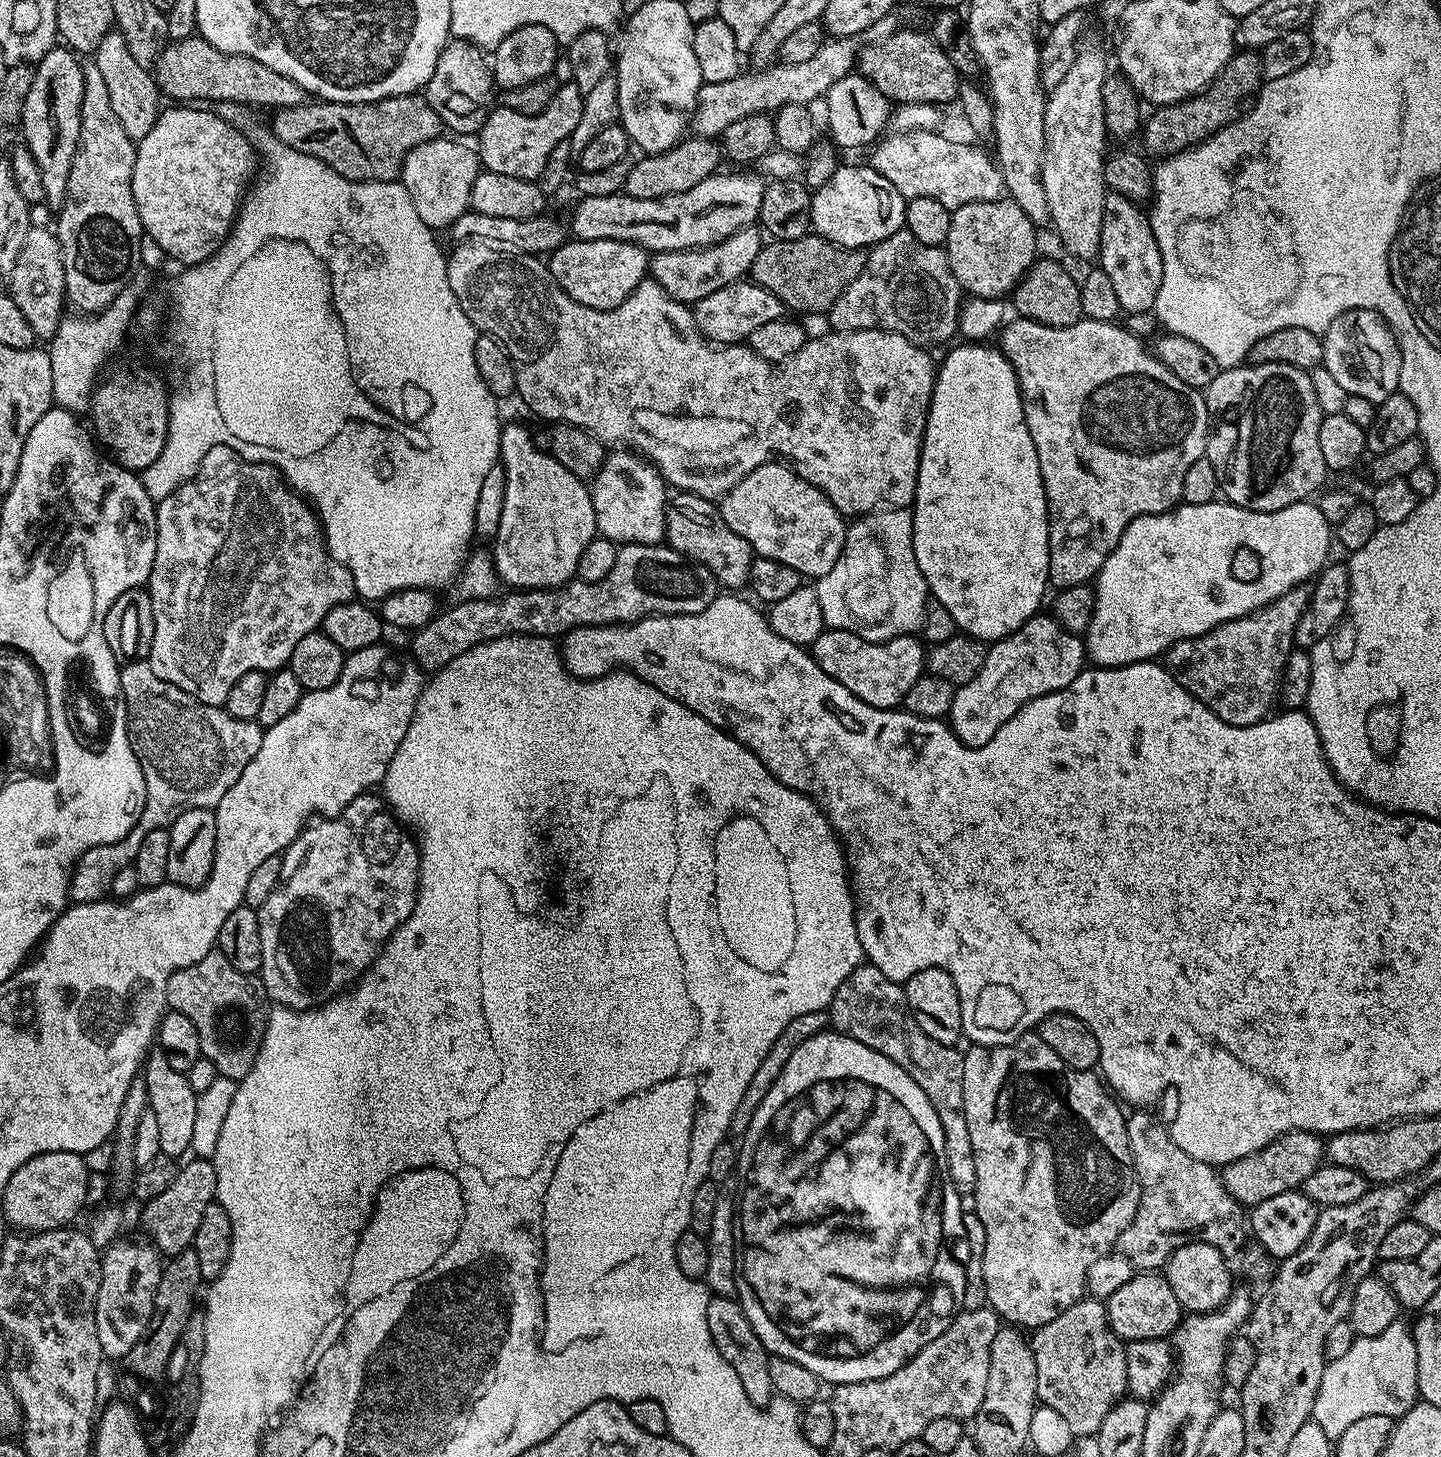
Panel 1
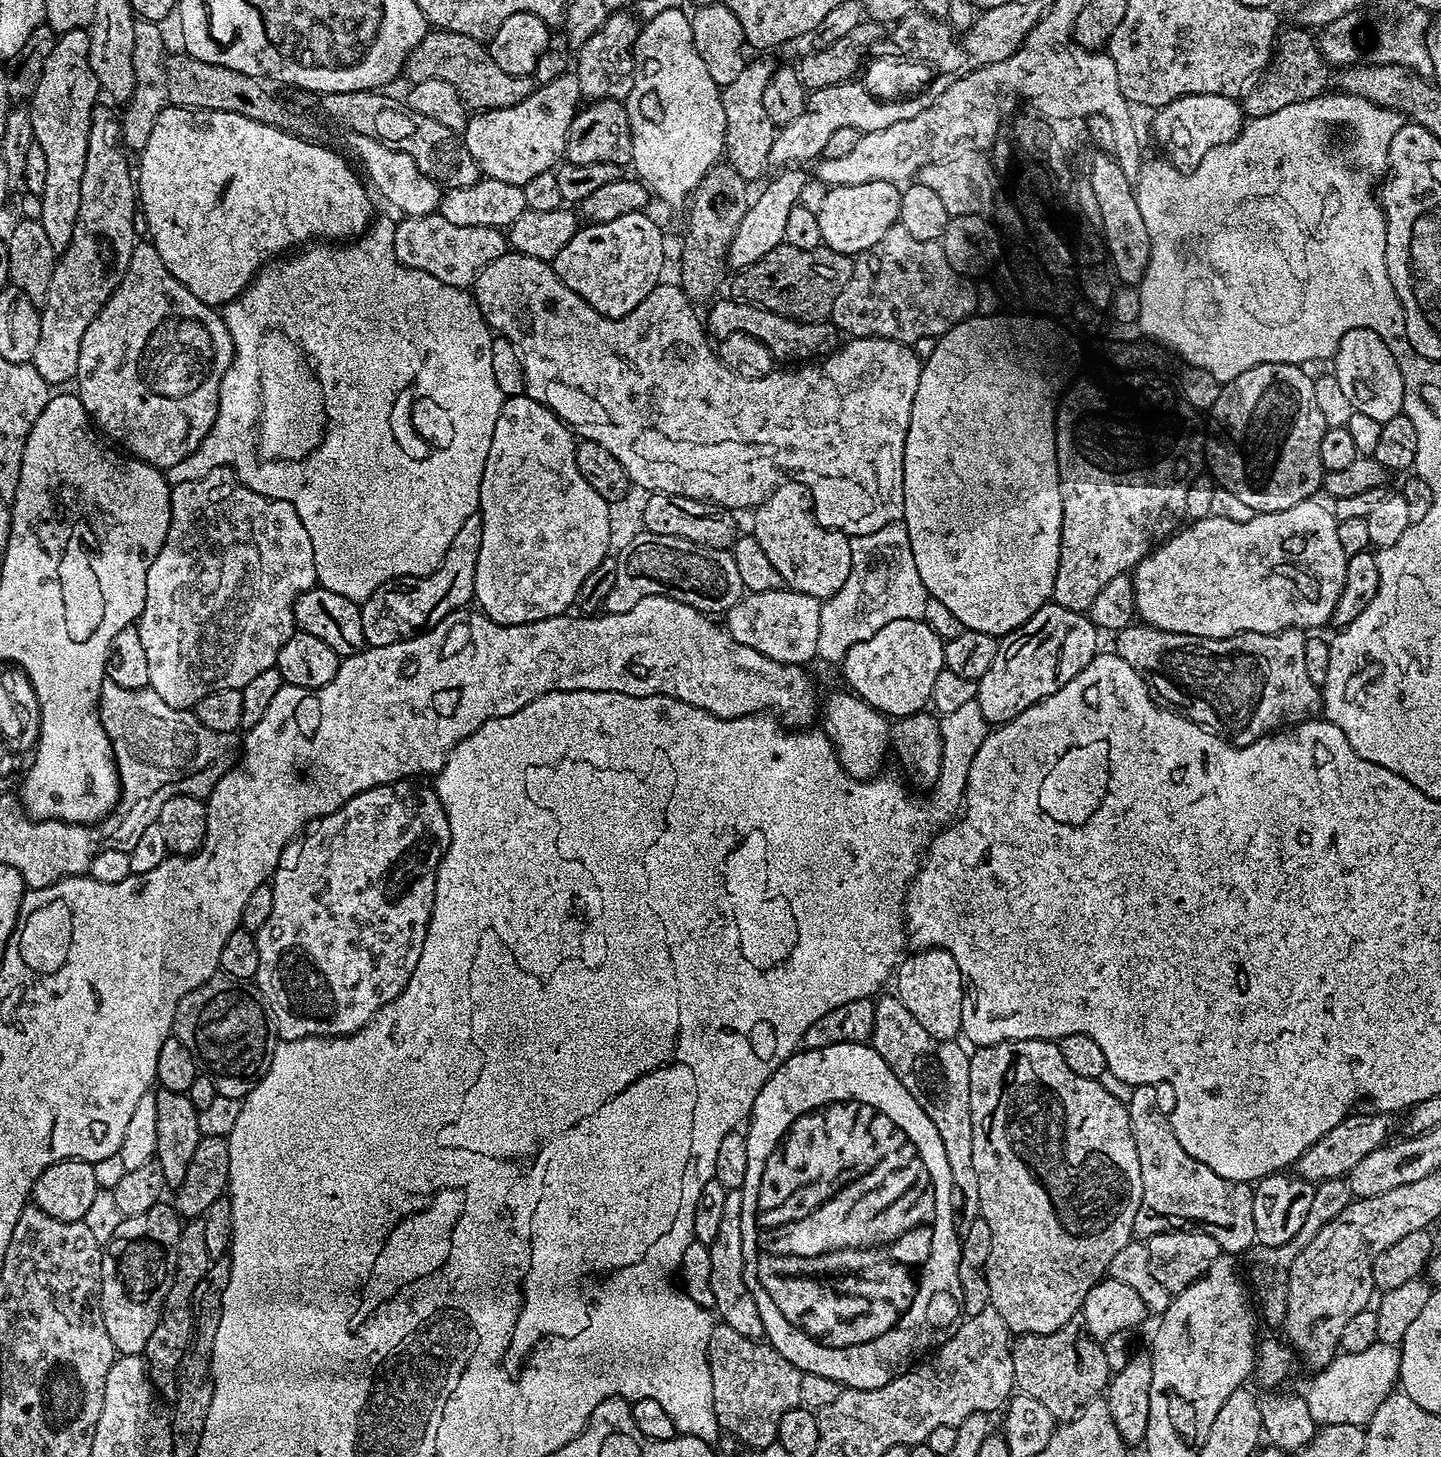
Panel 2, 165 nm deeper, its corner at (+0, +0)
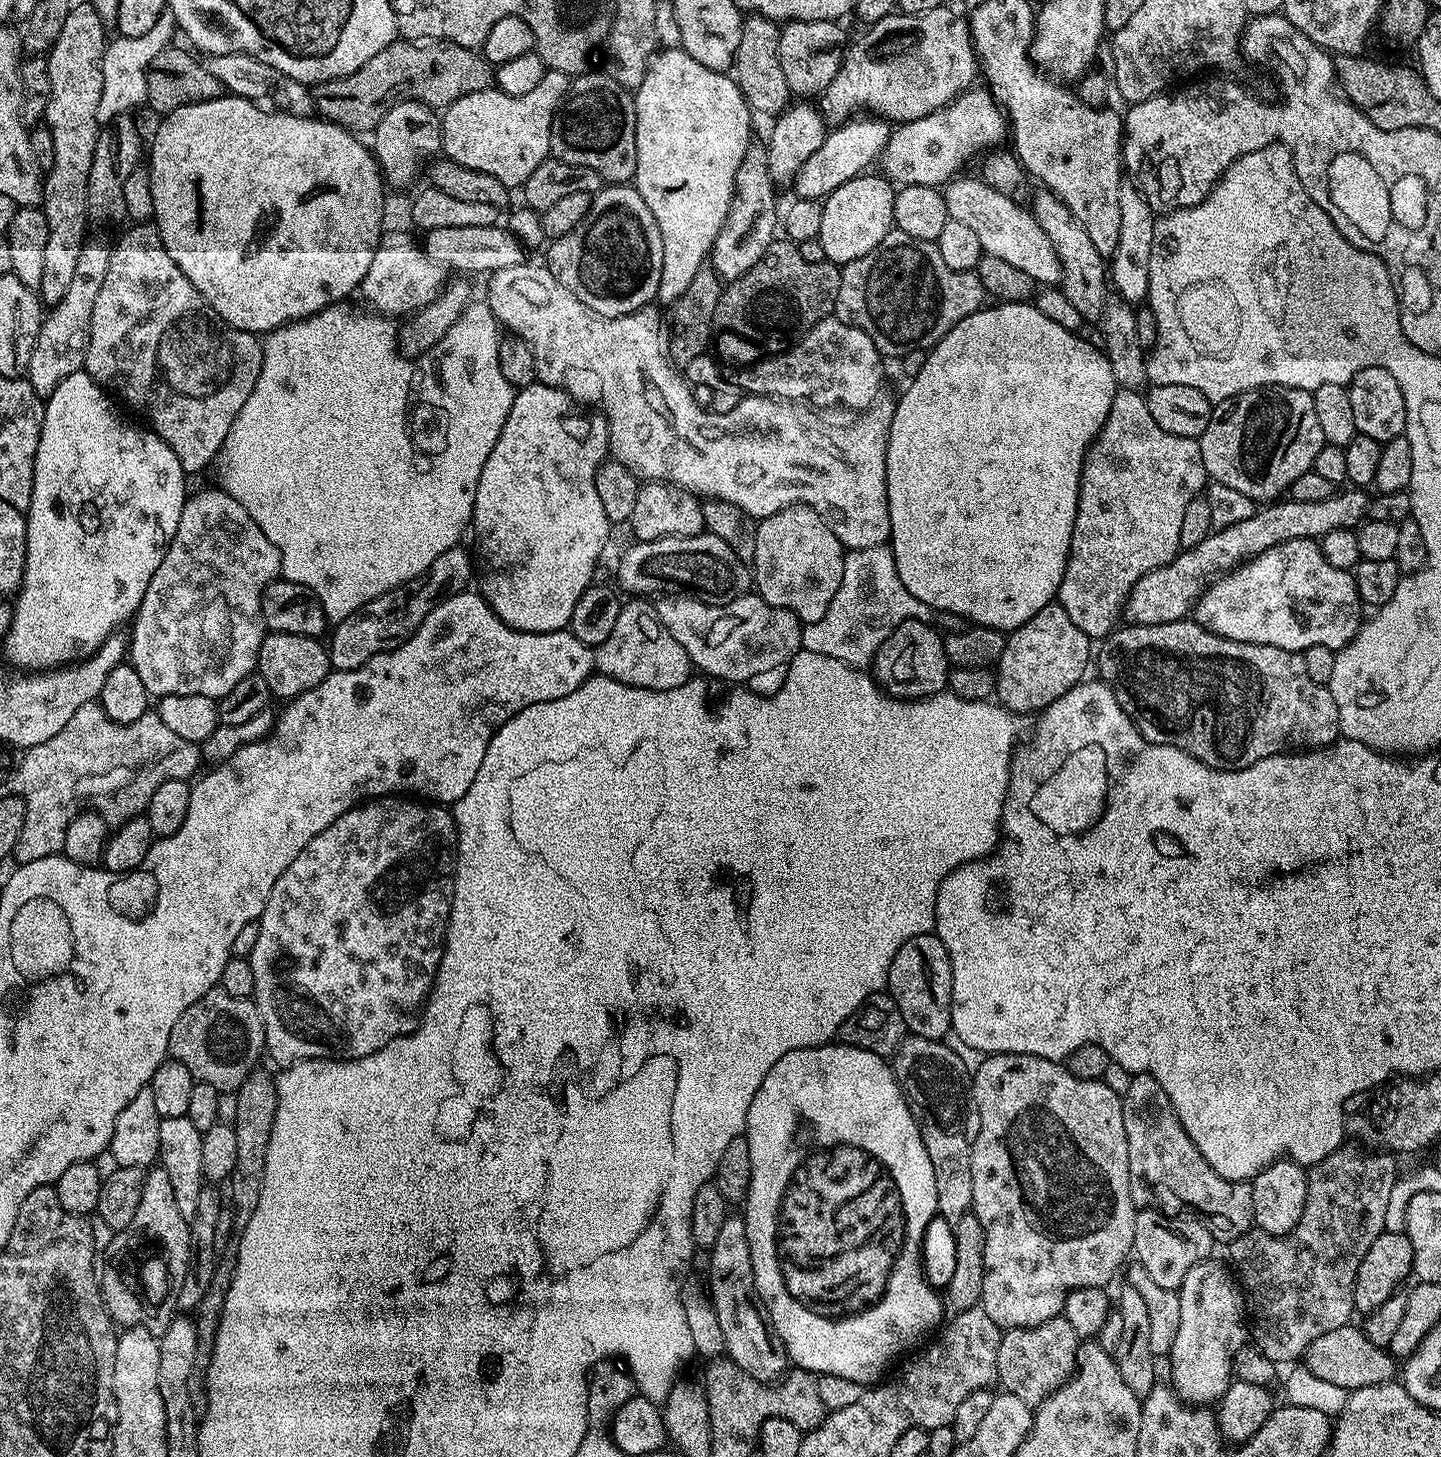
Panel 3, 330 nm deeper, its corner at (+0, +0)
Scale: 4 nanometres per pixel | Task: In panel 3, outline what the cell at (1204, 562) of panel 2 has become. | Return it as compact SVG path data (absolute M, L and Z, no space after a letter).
M1287 540L1277 548L1266 548L1216 582L1212 589L1209 587L1201 595L1194 616L1205 628L1211 628L1219 636L1238 642L1278 646L1282 650L1303 654L1310 646L1326 646L1333 650L1345 648L1360 631L1362 601L1356 577L1347 568L1327 564L1316 540Z

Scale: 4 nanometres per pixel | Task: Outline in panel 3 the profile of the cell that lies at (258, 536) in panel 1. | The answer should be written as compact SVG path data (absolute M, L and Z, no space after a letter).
M227 491L204 492L201 496L194 497L193 500L192 497L185 499L182 518L178 522L178 530L174 534L172 545L166 550L158 570L154 570L154 578L150 578L150 586L142 598L140 609L134 615L136 626L132 630L132 636L130 635L130 663L132 669L138 674L138 678L142 678L142 686L146 686L149 697L159 698L170 694L202 694L219 698L230 690L234 690L234 686L238 686L242 678L253 675L258 650L266 635L264 619L260 613L260 599L268 583L280 575L280 555L274 542L270 542L270 538L262 534L258 522L254 522L254 518L250 518L250 514L246 514L243 506L235 498L229 496Z

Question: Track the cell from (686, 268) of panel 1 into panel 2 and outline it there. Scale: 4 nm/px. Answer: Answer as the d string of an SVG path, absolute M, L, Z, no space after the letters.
M789 166L775 173L776 177L761 190L755 193L754 199L749 203L746 214L734 230L733 240L729 244L727 255L727 267L732 270L743 270L749 268L758 258L770 254L774 246L784 243L786 234L787 215L796 204L800 203L802 186L809 182L809 173L804 173L805 169L800 166Z

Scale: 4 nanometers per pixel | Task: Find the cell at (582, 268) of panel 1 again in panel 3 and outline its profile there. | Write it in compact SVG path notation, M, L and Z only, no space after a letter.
M614 184L605 186L591 197L587 222L582 222L565 236L557 236L551 241L546 266L590 310L599 316L631 316L639 308L647 308L656 300L658 282L662 278L662 234L650 206L634 186Z

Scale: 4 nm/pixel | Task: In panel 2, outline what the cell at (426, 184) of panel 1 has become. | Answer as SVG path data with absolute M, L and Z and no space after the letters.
M349 135L347 139L349 146L356 151L356 156L360 159L359 167L362 169L367 183L373 189L376 187L400 211L400 214L431 216L439 209L442 195L440 185L435 180L428 178L422 170L418 170L418 165L414 162L414 158L410 158L410 154L406 154L402 150L394 150L374 138Z

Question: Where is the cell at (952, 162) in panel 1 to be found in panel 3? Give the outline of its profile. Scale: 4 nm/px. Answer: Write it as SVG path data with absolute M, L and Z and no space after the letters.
M956 178L943 189L949 220L970 226L978 234L981 253L988 253L1010 262L1015 269L1028 274L1037 285L1056 286L1063 281L1064 267L1046 234L1033 217L1020 212L1013 197L999 192L984 183L983 179L960 180Z

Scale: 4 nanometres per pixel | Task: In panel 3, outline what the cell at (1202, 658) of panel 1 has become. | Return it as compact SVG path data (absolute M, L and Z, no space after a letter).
M1192 618L1127 627L1117 627L1099 645L1098 676L1114 689L1117 697L1125 701L1136 699L1137 706L1152 715L1138 720L1140 733L1151 744L1169 744L1189 752L1206 766L1237 772L1262 758L1279 756L1285 749L1323 748L1336 743L1341 735L1332 689L1314 682L1310 674L1306 674L1306 662L1301 653L1231 640Z

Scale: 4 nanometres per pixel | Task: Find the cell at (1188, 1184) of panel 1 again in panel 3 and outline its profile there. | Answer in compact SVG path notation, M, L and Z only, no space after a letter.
M1145 1072L1135 1073L1129 1089L1123 1094L1122 1099L1124 1101L1122 1118L1126 1122L1126 1146L1130 1154L1130 1178L1133 1189L1140 1190L1140 1188L1148 1187L1156 1195L1157 1202L1155 1201L1155 1203L1161 1209L1199 1220L1206 1226L1213 1241L1231 1242L1250 1231L1254 1224L1251 1183L1222 1178L1222 1174L1218 1174L1214 1170L1214 1166L1210 1166L1210 1162L1206 1162L1206 1158L1202 1158L1198 1146L1194 1146L1190 1134L1186 1134L1166 1090L1162 1090L1162 1086L1157 1080Z

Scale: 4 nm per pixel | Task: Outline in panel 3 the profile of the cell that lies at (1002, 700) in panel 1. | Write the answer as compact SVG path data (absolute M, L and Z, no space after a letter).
M1059 602L1047 604L1042 610L1038 610L1038 614L1034 614L1034 618L1030 618L1030 622L1015 628L1005 639L1002 658L994 668L995 699L1013 714L1030 712L1034 708L1047 709L1048 705L1065 696L1074 685L1085 679L1084 671L1088 668L1088 644L1090 645L1090 637L1082 634L1082 630L1078 630L1078 626L1070 622L1070 614L1066 614L1066 610Z

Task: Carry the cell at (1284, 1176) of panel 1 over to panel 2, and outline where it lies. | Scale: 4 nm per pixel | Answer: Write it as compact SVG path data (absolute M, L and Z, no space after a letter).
M1367 1110L1368 1112L1353 1111L1338 1126L1334 1126L1334 1130L1330 1130L1321 1140L1314 1142L1303 1154L1296 1159L1294 1165L1295 1175L1302 1180L1308 1180L1311 1184L1317 1185L1322 1180L1339 1180L1347 1177L1350 1170L1354 1170L1354 1166L1358 1166L1358 1162L1362 1162L1362 1158L1366 1158L1366 1154L1371 1154L1373 1150L1378 1150L1393 1135L1392 1124L1387 1115L1381 1114L1375 1110Z

